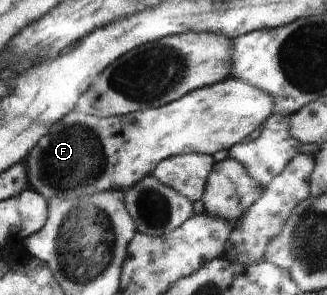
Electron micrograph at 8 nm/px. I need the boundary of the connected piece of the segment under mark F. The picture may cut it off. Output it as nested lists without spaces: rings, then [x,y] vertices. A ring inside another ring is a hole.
[[[228,77],[228,79],[215,83],[214,85],[198,88],[194,91],[188,92],[180,99],[174,100],[169,104],[157,108],[148,108],[139,112],[132,112],[126,115],[101,118],[96,115],[84,114],[82,112],[77,113],[72,109],[69,114],[66,114],[60,121],[58,121],[58,123],[54,123],[54,125],[50,127],[48,133],[44,135],[44,137],[42,137],[38,143],[36,143],[36,145],[27,155],[27,159],[24,161],[24,164],[26,165],[27,169],[29,189],[36,191],[36,193],[39,193],[46,201],[48,201],[54,196],[73,200],[86,198],[89,195],[94,195],[104,190],[121,190],[122,188],[131,188],[135,183],[138,183],[142,178],[145,178],[146,175],[151,175],[152,171],[154,171],[154,168],[163,159],[191,153],[213,156],[216,151],[222,151],[222,149],[229,150],[233,145],[242,143],[245,141],[248,135],[252,133],[252,131],[265,123],[265,121],[273,113],[272,109],[274,106],[274,98],[269,93],[266,93],[266,91],[259,90],[250,84],[241,82],[240,79]]]

